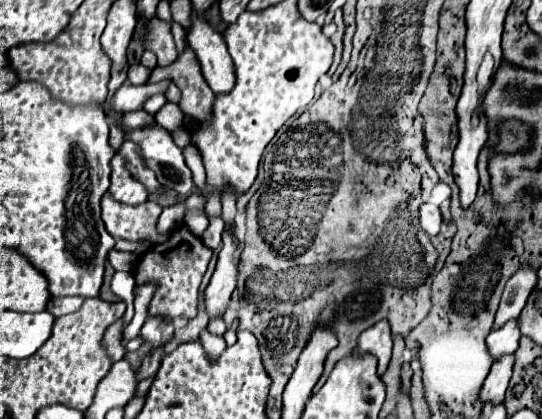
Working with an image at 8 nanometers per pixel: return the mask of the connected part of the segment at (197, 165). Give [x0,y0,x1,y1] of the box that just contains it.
[183,144,206,190]

